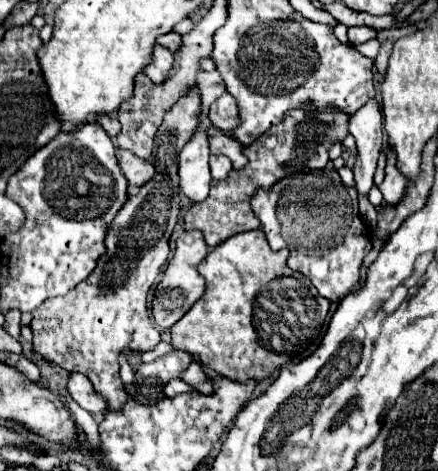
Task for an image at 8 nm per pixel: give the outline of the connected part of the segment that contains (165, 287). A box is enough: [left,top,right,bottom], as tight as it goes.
[152,231,208,329]

